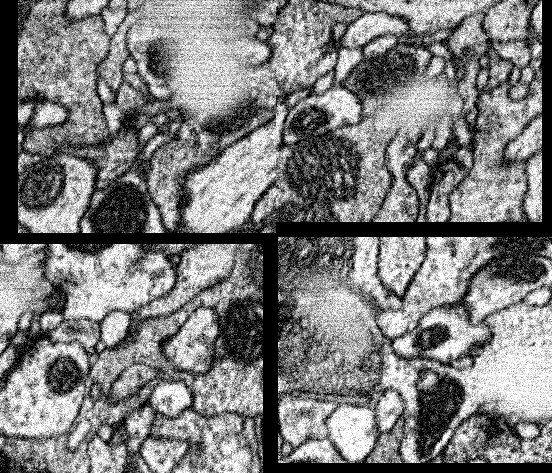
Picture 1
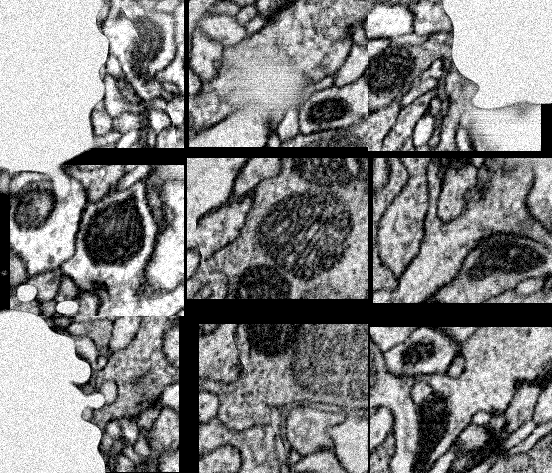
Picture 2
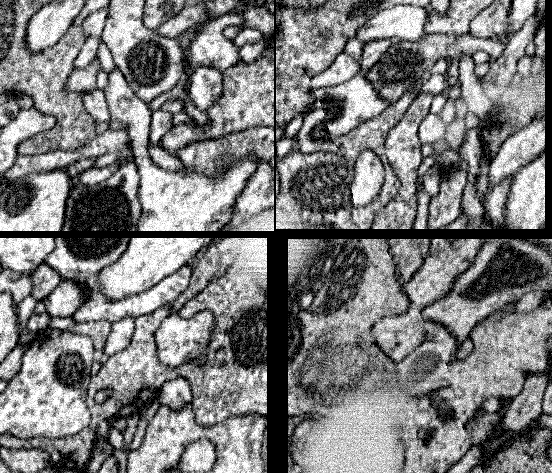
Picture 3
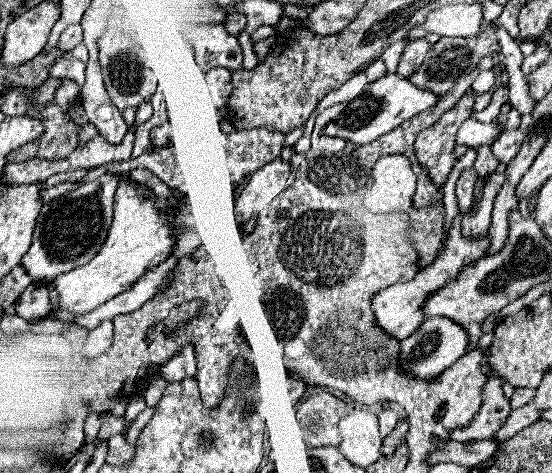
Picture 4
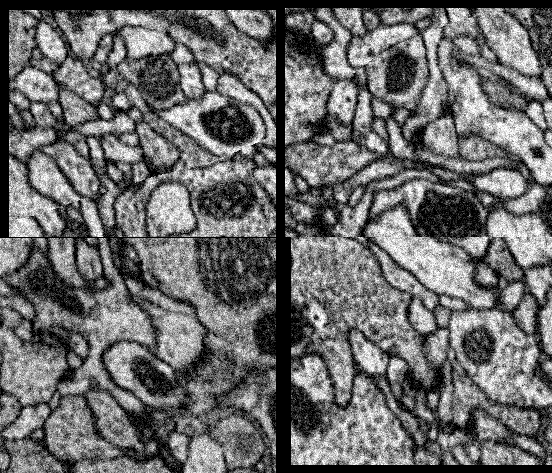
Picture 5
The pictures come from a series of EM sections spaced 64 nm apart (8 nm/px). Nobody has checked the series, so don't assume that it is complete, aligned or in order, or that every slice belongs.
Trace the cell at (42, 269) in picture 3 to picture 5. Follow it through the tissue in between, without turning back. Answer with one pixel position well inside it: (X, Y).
(497, 256)

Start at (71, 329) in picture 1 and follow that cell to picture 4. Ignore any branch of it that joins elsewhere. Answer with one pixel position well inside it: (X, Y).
(78, 335)

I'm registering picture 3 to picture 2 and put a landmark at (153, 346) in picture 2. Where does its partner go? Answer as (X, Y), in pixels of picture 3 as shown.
(149, 349)

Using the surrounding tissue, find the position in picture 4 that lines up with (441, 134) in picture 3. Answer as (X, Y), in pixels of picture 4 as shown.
(481, 135)

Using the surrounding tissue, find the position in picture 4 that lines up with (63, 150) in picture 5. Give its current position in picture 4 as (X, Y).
(543, 129)

